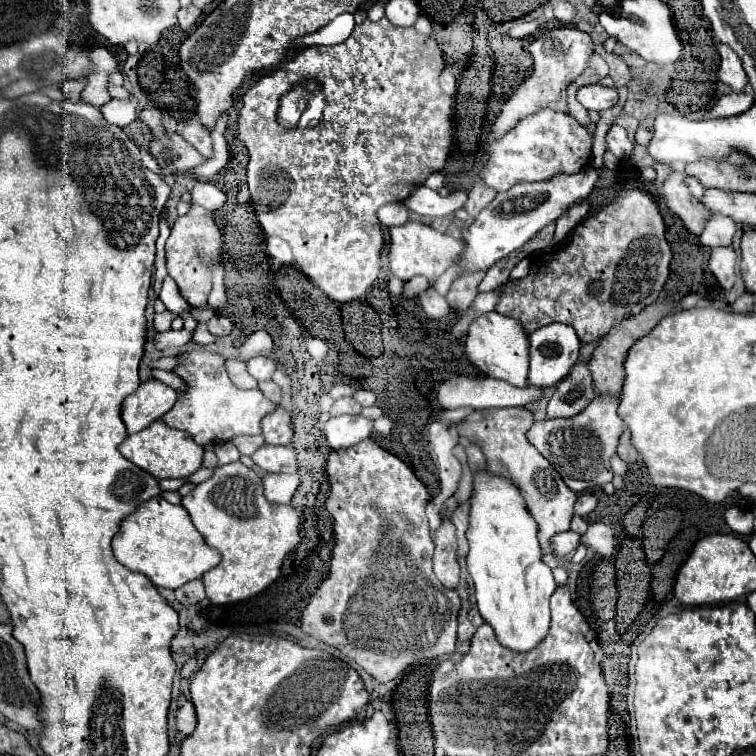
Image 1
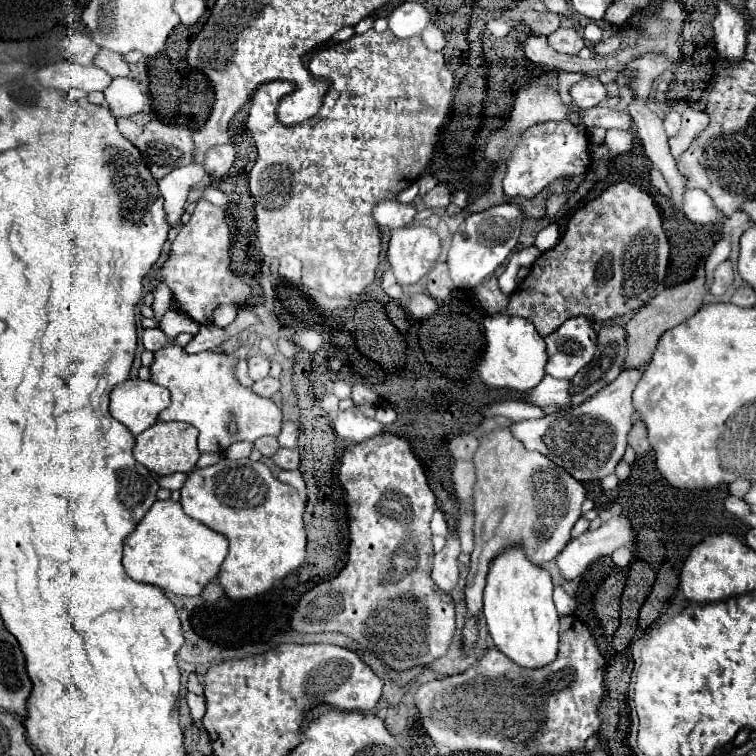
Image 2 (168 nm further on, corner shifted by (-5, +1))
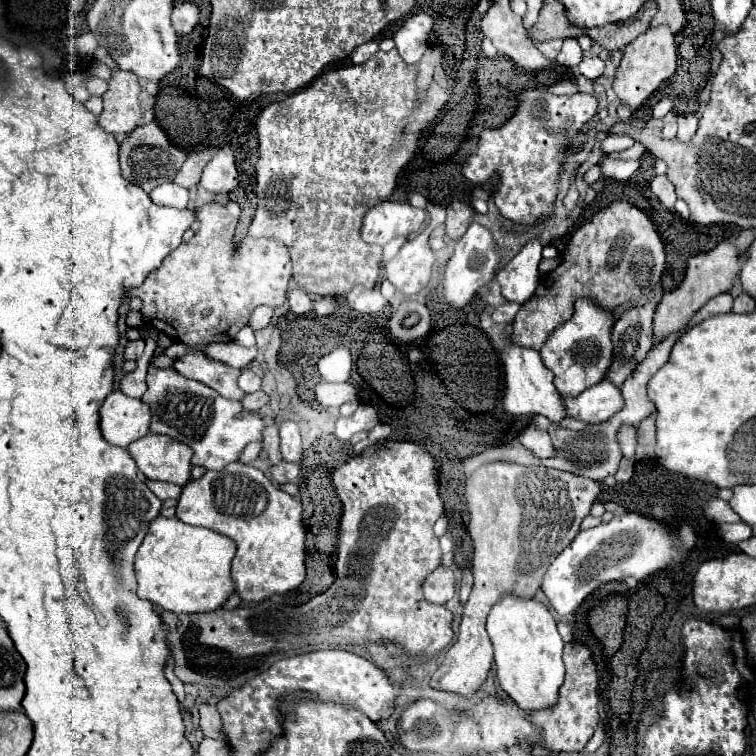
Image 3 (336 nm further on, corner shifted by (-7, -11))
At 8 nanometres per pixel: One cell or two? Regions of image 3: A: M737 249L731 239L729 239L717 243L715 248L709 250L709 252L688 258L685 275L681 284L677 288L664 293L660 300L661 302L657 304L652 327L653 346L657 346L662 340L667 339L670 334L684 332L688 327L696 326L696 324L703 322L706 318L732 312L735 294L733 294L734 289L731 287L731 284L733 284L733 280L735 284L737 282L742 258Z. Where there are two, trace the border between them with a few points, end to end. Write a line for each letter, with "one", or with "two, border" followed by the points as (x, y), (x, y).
A: two, border (732, 292), (728, 290), (712, 297), (696, 312), (688, 323), (689, 326)

